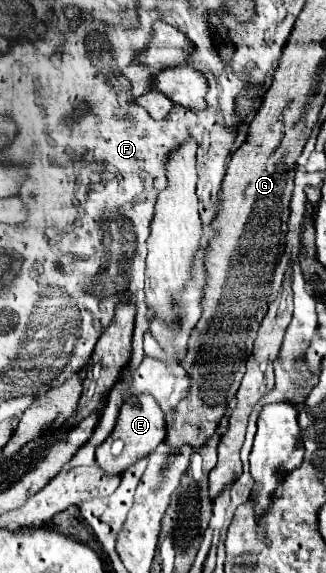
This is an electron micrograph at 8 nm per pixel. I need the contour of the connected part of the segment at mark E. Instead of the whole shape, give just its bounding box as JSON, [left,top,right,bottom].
[96,395,166,475]

